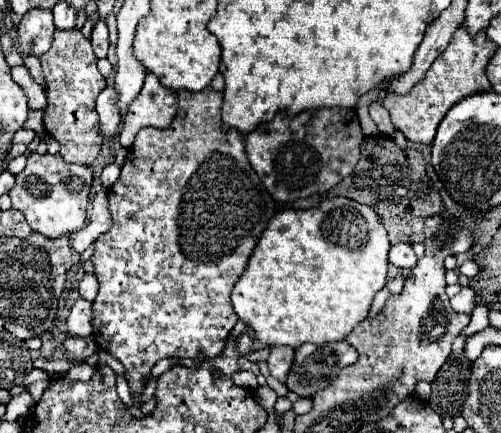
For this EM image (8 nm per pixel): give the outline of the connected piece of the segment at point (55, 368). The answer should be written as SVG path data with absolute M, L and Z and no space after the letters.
M53 359L53 361L49 361L49 363L45 365L45 371L47 371L51 377L55 377L55 375L65 375L69 369L71 369L69 361L59 361L59 359Z

